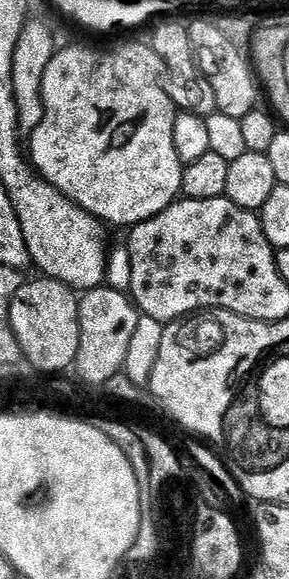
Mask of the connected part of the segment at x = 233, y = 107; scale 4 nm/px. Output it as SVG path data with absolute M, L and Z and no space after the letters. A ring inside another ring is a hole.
M203 19L189 25L190 41L194 47L194 55L198 58L198 68L202 71L202 75L208 78L208 82L212 82L212 91L216 93L218 111L228 114L228 118L236 118L241 121L244 114L255 111L259 107L258 77L254 74L247 53L243 49L241 52L233 44L231 34L220 30L213 19Z

